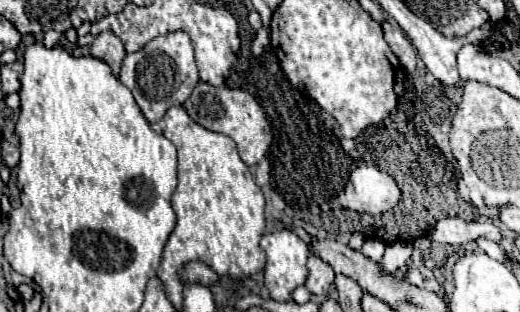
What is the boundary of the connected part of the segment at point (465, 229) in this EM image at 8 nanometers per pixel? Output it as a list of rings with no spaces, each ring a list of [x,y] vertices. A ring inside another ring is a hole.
[[[457,216],[453,218],[443,218],[439,220],[429,238],[433,242],[439,244],[451,244],[451,246],[459,246],[459,244],[467,244],[467,242],[475,242],[479,238],[487,238],[487,240],[501,240],[501,230],[491,224],[491,222],[465,222]]]

